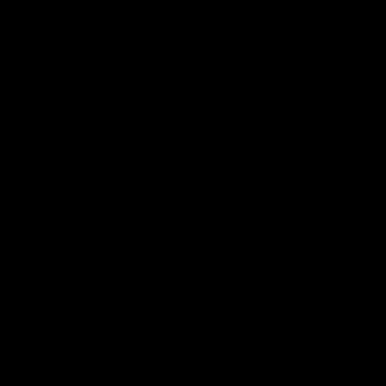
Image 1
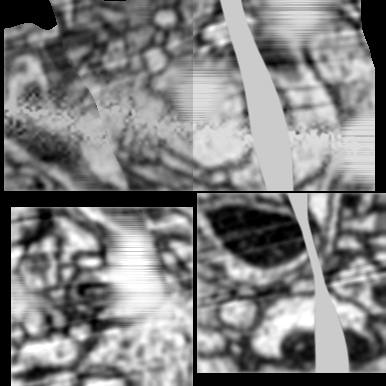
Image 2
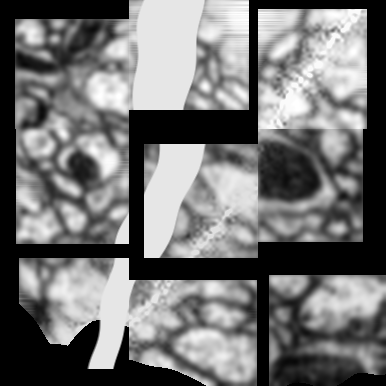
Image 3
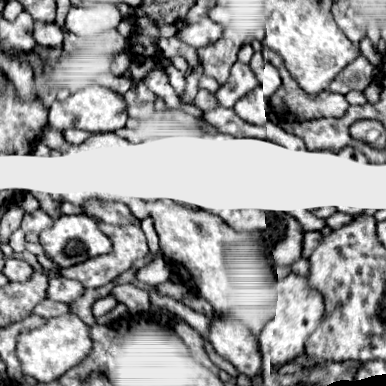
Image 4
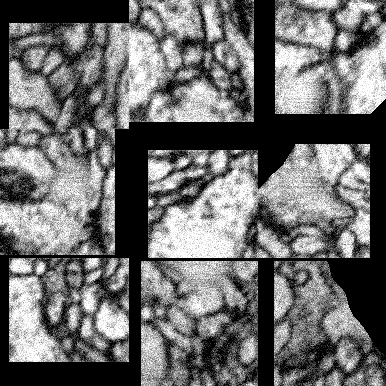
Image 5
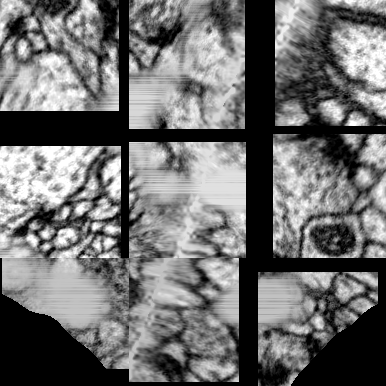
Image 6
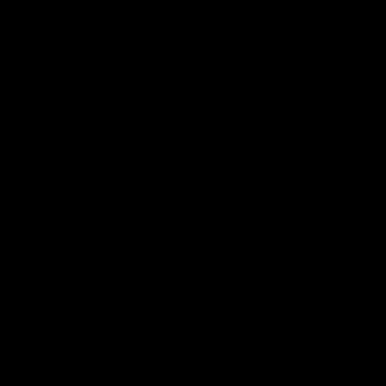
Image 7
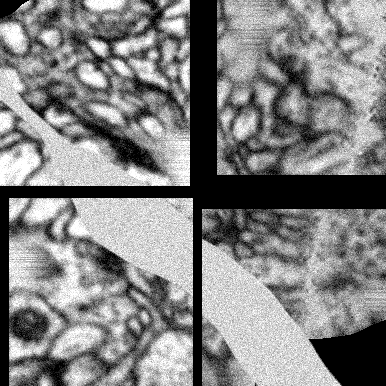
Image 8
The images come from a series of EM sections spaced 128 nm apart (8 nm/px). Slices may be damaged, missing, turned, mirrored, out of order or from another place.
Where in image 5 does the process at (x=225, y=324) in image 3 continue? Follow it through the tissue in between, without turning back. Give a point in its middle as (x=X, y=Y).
(x=25, y=92)

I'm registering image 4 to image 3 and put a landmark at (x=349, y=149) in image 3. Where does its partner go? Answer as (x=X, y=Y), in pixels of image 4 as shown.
(x=333, y=146)

